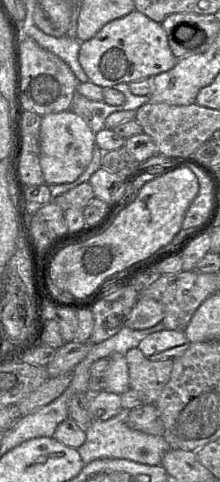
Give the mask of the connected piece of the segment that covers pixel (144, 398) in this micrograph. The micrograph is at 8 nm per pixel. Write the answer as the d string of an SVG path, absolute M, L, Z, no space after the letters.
M138 347L130 349L125 358L129 387L138 393L142 404L155 404L170 379L174 360L151 361Z

